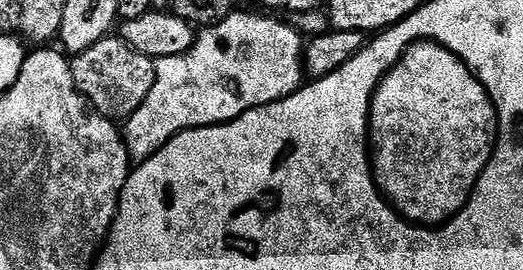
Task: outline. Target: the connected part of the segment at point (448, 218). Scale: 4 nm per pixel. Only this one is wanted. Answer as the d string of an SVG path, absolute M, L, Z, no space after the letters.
M417 36L417 40L409 40L405 48L401 48L401 56L377 76L377 84L373 84L373 92L369 92L369 104L365 104L365 168L369 168L369 184L373 184L373 192L377 192L377 200L409 228L409 232L445 232L445 228L453 228L461 216L465 216L465 208L473 204L473 196L477 196L477 188L481 188L481 180L485 180L485 172L489 172L489 164L497 160L497 148L501 148L501 140L505 140L505 124L501 124L501 104L493 100L493 92L489 92L489 84L481 80L481 72L461 56L461 52L453 52L445 40L437 40L437 36Z

